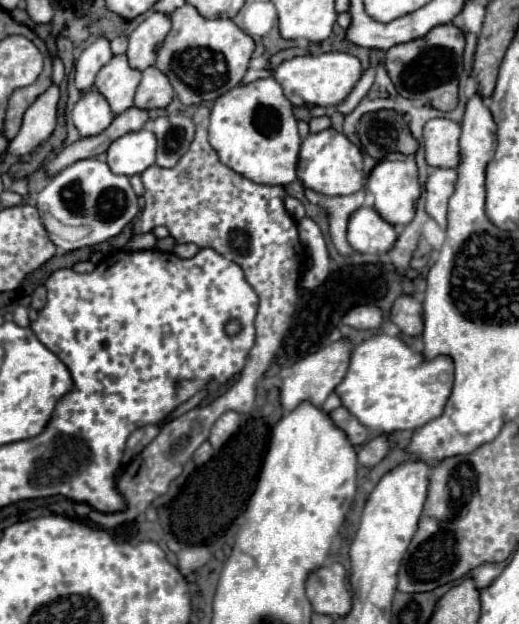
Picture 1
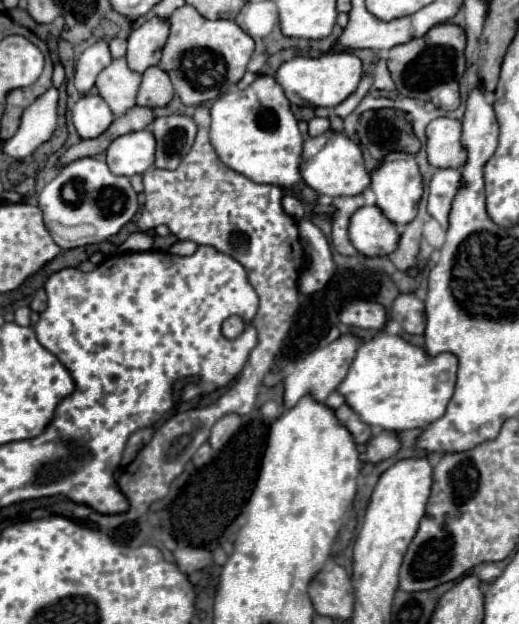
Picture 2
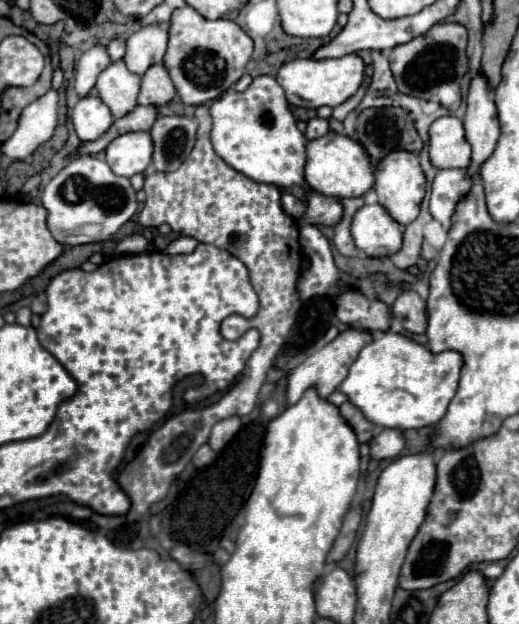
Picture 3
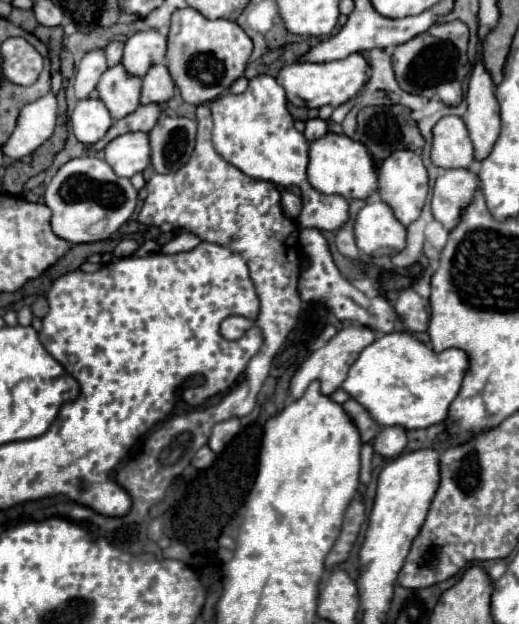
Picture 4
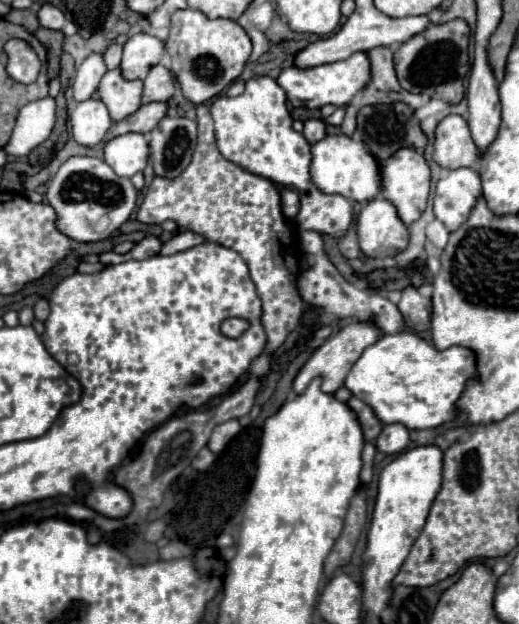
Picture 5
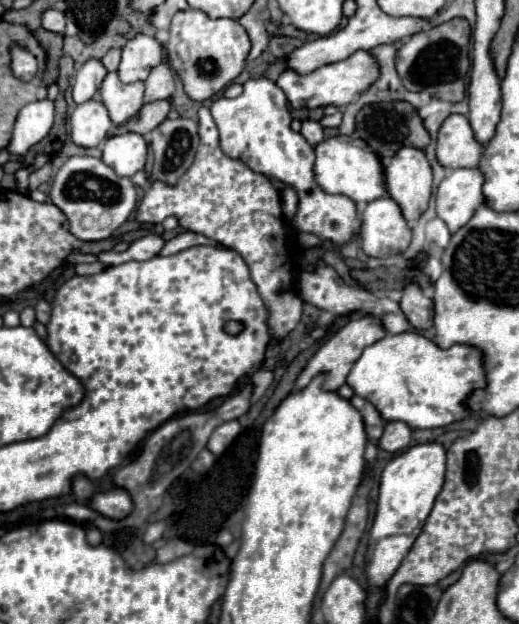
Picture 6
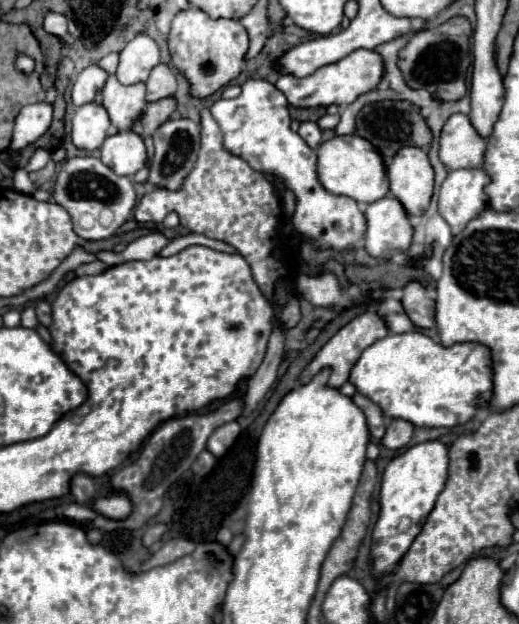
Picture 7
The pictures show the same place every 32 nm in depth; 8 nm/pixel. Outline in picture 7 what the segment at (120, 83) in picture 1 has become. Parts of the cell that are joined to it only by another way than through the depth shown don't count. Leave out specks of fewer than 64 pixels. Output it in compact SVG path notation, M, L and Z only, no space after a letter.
M114 74L108 76L104 88L102 88L102 106L108 110L110 122L118 128L118 130L126 130L128 124L132 124L132 120L136 120L136 116L140 116L140 112L144 110L144 84L130 84L124 86L116 80Z

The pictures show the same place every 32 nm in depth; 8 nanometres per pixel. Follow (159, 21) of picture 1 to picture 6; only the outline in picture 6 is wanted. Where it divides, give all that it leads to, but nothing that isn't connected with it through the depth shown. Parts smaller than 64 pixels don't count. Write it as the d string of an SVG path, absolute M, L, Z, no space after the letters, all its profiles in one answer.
M136 34L122 48L122 60L118 66L120 80L146 80L148 72L162 62L162 44L148 34Z

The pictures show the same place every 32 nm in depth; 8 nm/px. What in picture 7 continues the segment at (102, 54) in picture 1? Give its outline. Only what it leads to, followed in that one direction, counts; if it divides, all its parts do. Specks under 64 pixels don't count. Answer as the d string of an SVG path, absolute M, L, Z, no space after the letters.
M90 64L86 66L78 76L76 76L76 82L72 86L72 102L74 106L80 106L80 104L86 104L86 102L92 102L100 88L104 86L104 80L108 78L106 70L102 70L98 64Z

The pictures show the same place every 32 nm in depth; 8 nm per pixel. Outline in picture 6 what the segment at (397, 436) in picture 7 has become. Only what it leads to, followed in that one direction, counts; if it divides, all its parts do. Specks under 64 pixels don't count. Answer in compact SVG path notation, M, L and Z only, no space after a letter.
M386 424L384 434L378 440L378 448L386 452L400 452L410 444L410 428L406 424Z

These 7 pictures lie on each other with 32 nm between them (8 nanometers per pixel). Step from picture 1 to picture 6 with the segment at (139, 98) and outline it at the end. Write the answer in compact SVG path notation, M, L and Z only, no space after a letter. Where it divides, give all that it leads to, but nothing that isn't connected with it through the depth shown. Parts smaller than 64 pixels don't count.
M158 64L150 70L150 76L144 82L144 102L168 100L174 94L174 72L166 64Z

